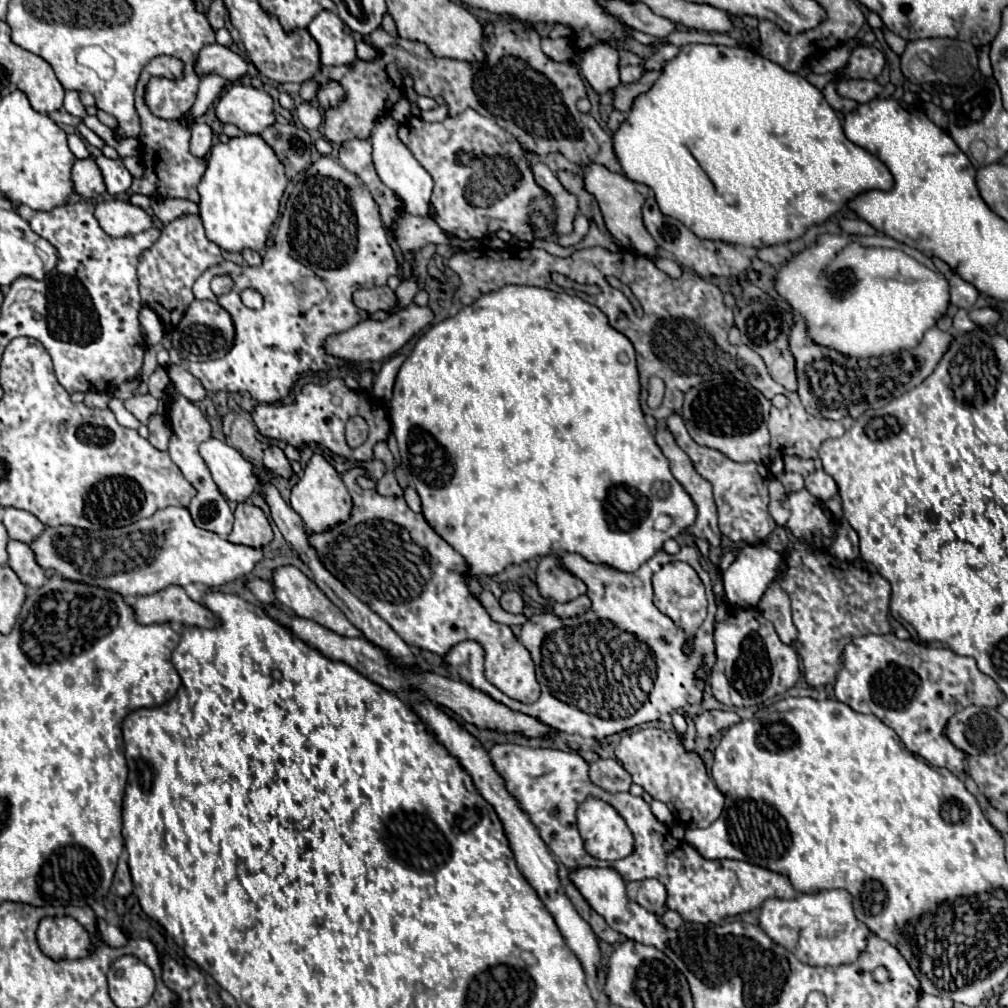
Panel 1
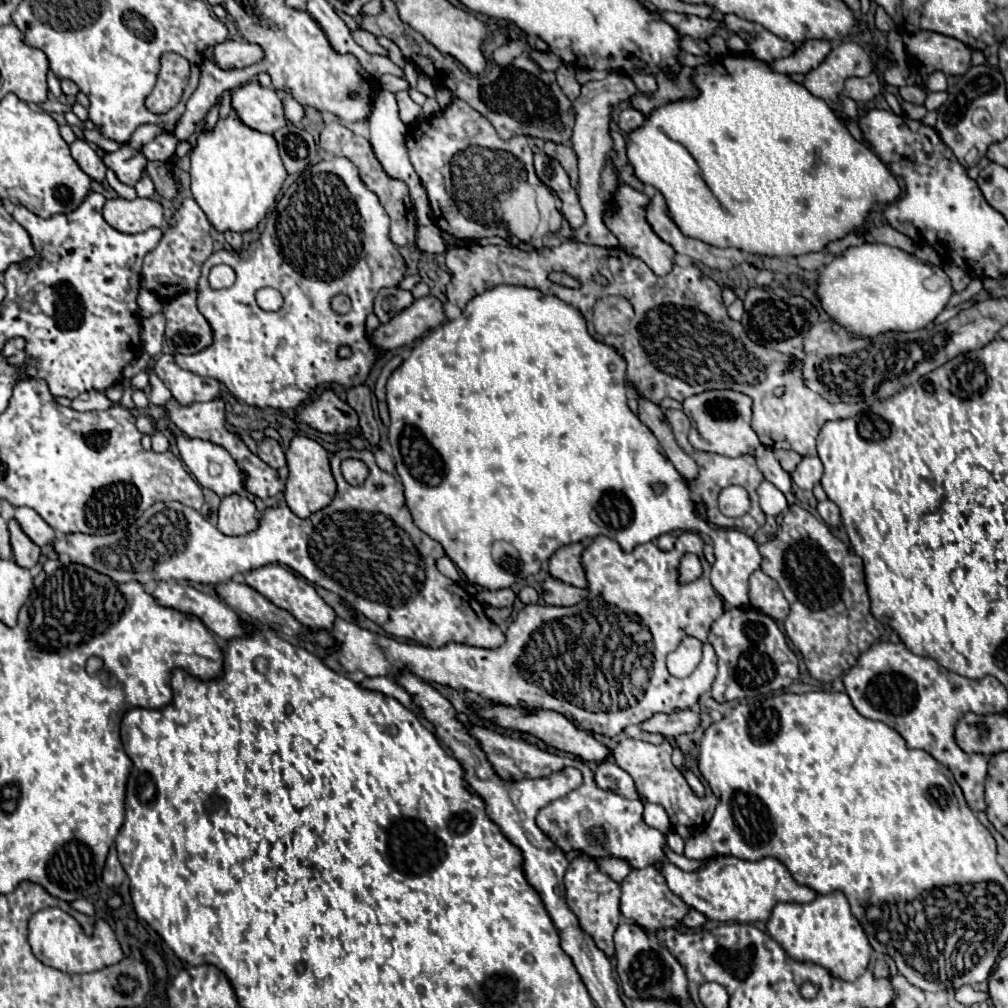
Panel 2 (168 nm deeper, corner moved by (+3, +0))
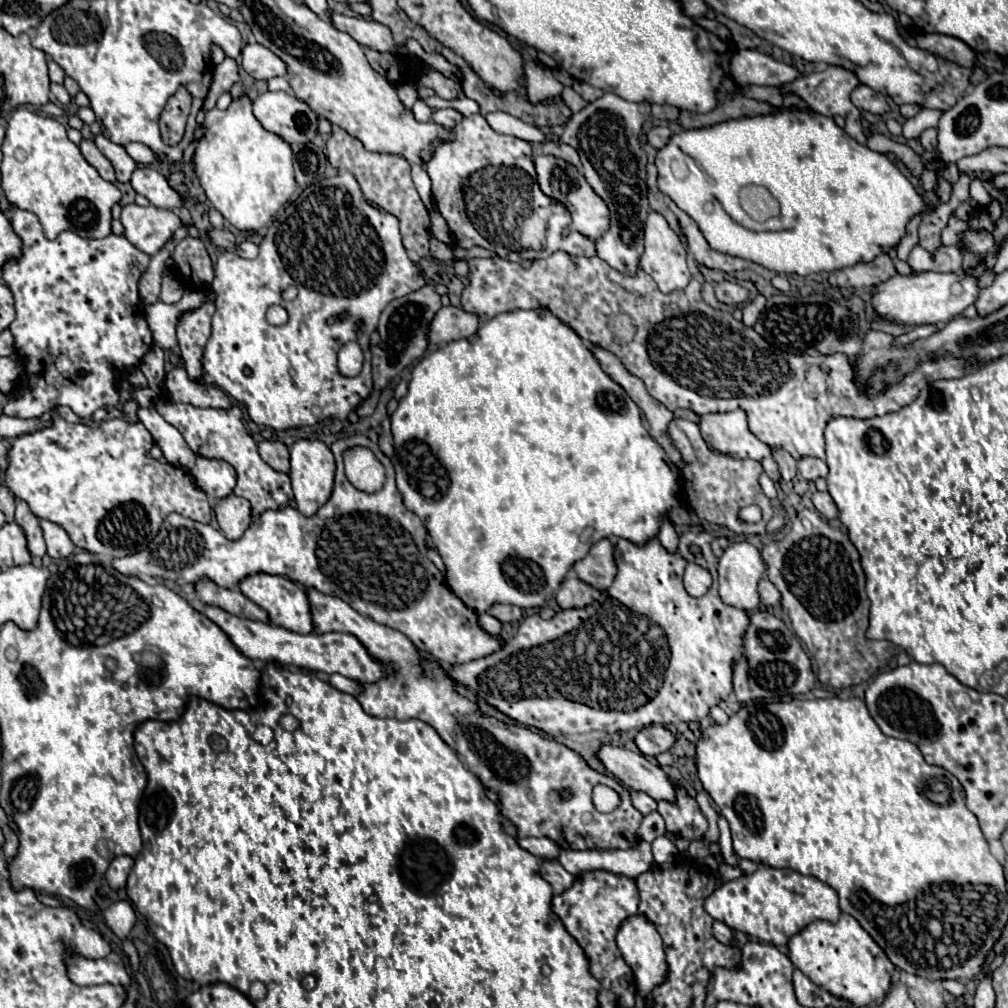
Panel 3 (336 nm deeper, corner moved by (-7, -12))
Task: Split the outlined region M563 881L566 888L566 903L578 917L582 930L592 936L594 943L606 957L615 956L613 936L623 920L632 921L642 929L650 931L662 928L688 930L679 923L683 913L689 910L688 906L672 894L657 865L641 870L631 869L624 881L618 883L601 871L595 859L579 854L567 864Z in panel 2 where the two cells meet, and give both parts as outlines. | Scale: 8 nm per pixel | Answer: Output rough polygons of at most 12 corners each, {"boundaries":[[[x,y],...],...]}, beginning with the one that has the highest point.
{"boundaries":[[[581,854],[567,864],[566,903],[606,957],[623,921],[620,883]],[[657,865],[620,883],[622,920],[642,929],[676,928],[688,906]]]}

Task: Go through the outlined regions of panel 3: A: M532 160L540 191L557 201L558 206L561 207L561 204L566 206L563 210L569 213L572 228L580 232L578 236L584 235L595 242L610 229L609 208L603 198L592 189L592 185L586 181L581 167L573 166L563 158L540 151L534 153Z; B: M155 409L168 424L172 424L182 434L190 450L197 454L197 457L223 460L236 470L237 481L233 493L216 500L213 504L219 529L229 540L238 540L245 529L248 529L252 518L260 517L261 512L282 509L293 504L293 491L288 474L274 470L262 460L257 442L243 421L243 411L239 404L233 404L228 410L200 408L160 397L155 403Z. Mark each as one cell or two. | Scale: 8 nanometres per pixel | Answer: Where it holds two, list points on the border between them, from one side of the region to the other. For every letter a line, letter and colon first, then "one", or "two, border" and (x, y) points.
A: one
B: two, border (233, 493), (240, 495), (249, 503), (250, 515), (252, 517)

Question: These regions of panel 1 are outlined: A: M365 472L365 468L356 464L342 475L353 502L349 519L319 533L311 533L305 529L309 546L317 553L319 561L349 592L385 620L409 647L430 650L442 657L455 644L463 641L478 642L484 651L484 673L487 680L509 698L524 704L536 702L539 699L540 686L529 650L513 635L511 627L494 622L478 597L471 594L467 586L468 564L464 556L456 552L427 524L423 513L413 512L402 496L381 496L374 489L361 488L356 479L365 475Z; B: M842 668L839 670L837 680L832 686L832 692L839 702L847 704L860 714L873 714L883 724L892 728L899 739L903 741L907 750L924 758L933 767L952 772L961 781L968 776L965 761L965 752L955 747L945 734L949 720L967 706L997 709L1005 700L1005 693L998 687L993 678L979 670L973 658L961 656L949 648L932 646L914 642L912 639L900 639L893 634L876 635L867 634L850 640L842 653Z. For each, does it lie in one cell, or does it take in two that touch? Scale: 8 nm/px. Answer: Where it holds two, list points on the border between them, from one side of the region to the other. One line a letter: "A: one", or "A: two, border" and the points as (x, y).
A: one
B: one

